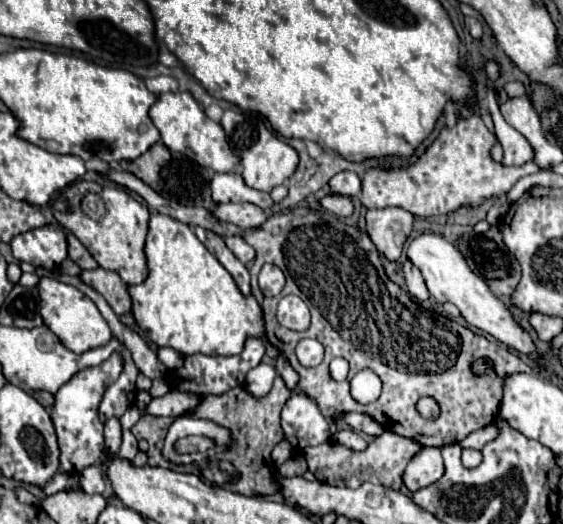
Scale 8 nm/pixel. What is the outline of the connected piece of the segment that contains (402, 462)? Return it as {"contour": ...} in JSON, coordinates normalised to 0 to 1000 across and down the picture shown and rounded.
{"contour":[[[684,823],[677,834],[666,834],[648,861],[623,861],[595,842],[581,842],[563,853],[545,853],[542,857],[542,876],[549,884],[549,899],[574,922],[584,926],[602,926],[602,918],[616,929],[638,929],[641,918],[659,918],[659,922],[677,922],[694,933],[712,933],[716,929],[716,899],[730,872],[748,857],[744,845],[709,834],[705,826]]]}

